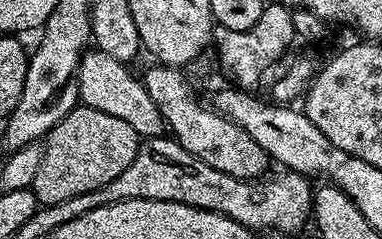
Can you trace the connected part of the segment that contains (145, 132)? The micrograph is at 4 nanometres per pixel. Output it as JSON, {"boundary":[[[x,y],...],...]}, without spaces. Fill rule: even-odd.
{"boundary":[[[95,49],[87,50],[82,54],[76,74],[79,102],[104,114],[113,115],[116,119],[122,119],[136,131],[139,138],[161,136],[166,128],[159,108],[148,95],[143,80],[139,76],[134,77],[129,69],[125,62],[116,60],[114,56]]]}

